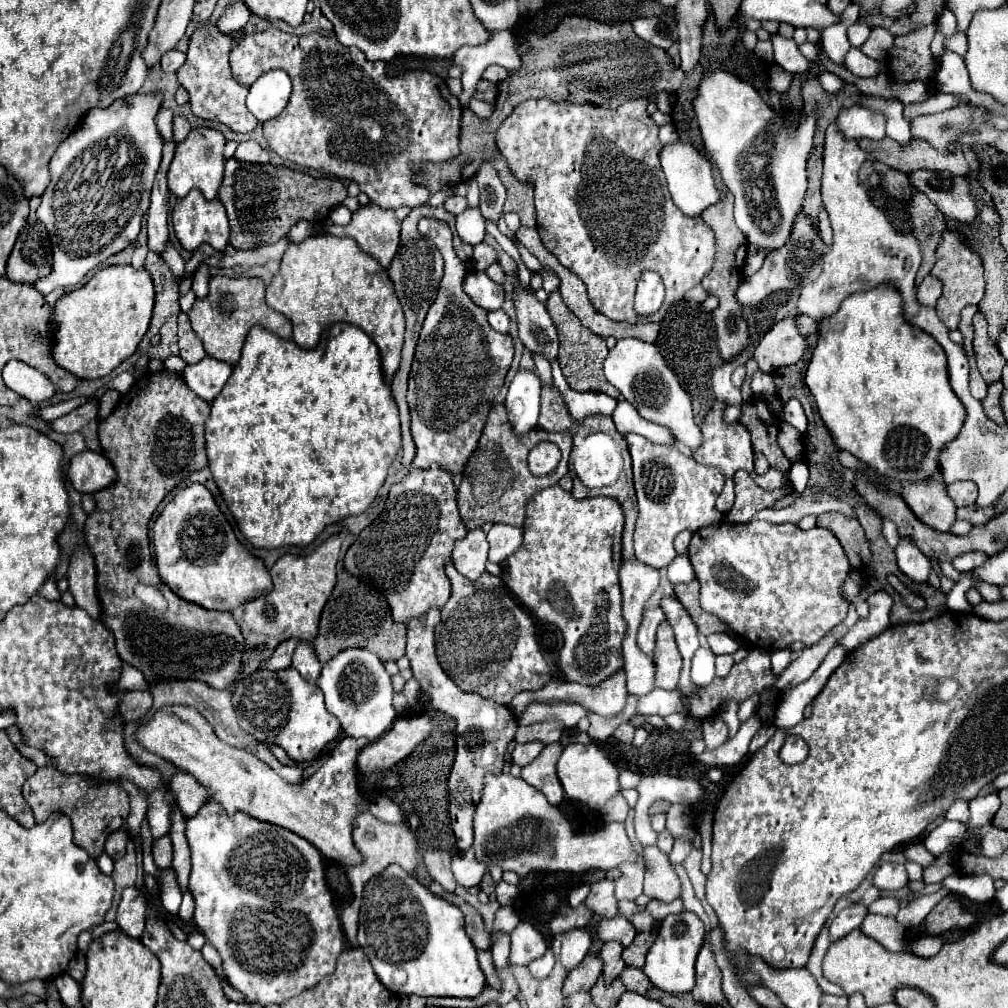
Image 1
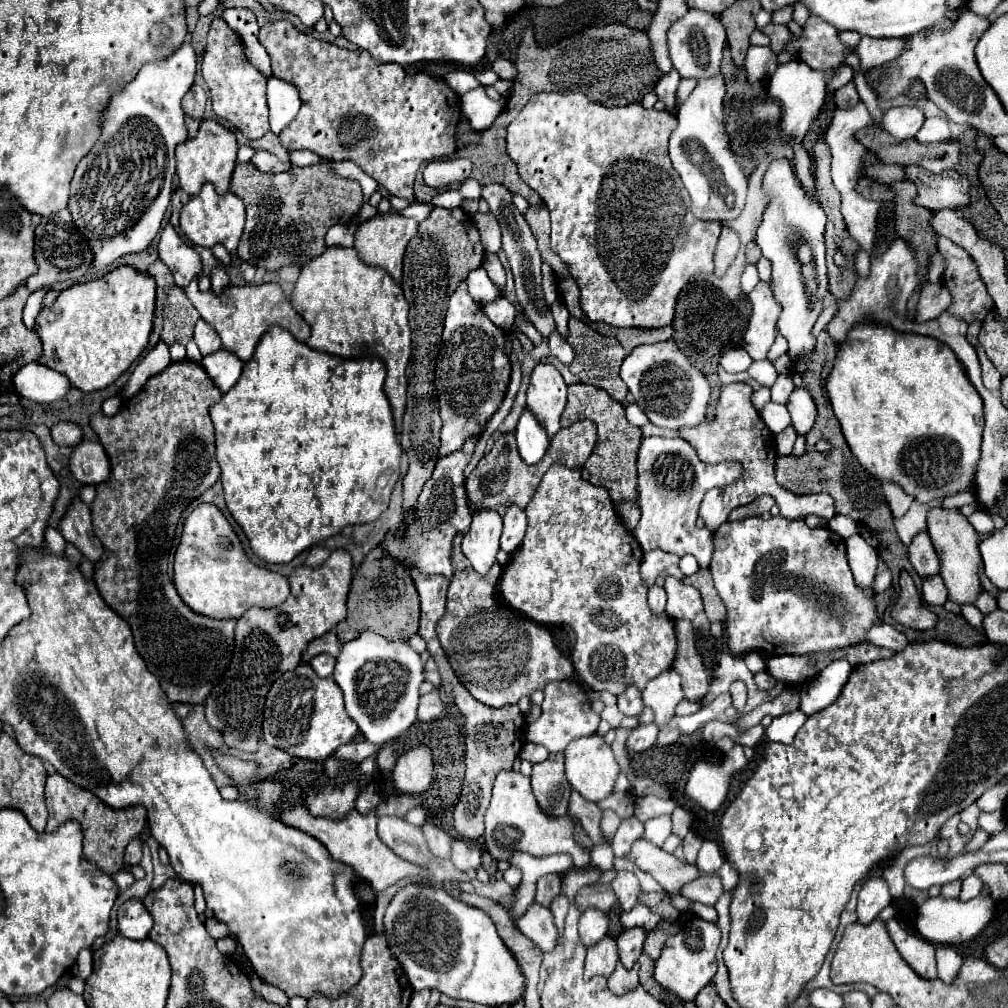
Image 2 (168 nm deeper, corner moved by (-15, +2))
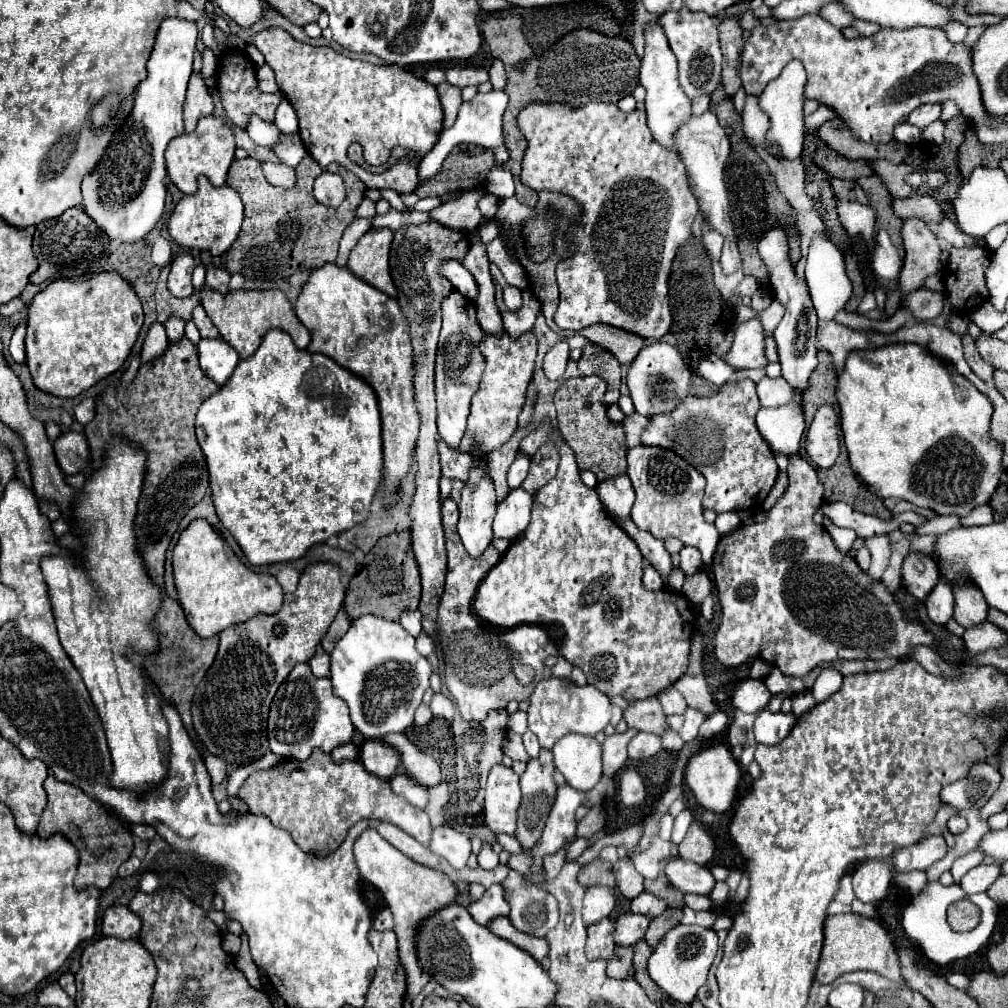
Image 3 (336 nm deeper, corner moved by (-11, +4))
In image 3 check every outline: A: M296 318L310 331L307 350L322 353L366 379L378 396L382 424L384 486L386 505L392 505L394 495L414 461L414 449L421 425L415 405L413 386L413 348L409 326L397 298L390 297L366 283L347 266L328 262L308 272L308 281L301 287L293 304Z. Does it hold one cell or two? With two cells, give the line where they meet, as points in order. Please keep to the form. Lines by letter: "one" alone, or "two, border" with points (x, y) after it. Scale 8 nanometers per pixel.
A: one

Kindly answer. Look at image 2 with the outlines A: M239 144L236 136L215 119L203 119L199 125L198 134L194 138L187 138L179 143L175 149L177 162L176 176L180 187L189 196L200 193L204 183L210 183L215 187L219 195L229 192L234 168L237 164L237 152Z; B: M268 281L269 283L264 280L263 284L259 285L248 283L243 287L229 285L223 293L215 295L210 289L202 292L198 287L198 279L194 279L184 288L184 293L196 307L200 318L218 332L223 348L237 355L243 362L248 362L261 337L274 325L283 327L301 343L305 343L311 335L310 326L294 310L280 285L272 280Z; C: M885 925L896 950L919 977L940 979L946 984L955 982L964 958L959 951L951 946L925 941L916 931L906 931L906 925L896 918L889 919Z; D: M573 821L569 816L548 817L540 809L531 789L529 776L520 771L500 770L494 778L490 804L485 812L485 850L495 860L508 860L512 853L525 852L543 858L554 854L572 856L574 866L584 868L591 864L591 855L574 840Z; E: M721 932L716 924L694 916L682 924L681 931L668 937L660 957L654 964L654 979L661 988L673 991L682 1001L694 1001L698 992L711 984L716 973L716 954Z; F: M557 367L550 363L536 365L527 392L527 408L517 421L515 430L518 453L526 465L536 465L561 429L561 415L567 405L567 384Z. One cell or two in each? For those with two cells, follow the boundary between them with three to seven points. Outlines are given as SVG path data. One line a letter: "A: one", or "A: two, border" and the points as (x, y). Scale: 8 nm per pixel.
A: one
B: one
C: two, border (936, 945), (934, 947), (935, 961), (936, 972), (939, 978)
D: one
E: one
F: two, border (526, 408), (535, 416), (550, 444)

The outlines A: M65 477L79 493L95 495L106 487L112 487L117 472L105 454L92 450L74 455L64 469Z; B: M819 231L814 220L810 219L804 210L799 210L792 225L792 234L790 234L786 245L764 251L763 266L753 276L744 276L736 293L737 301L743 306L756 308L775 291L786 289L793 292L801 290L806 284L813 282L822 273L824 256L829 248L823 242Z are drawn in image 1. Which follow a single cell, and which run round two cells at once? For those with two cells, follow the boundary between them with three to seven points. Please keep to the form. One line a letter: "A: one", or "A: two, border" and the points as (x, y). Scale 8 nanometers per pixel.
A: one
B: one

